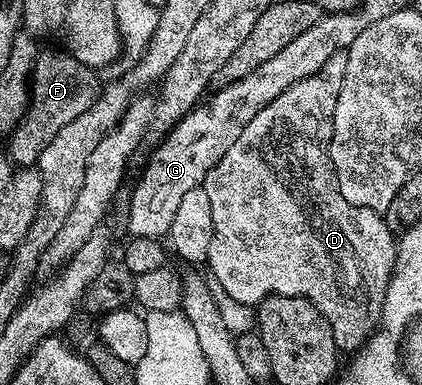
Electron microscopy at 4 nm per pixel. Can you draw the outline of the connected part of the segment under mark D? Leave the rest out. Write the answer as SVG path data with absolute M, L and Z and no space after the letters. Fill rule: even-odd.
M337 52L331 58L327 58L327 62L318 72L303 78L303 82L295 82L295 86L283 90L283 94L279 94L279 98L275 98L275 102L263 106L263 110L259 110L259 114L255 114L255 118L251 118L251 122L247 122L247 126L243 130L243 134L239 134L235 146L231 146L231 150L227 150L227 154L223 154L221 161L209 171L203 187L207 198L211 198L211 220L213 222L213 237L211 238L207 268L210 268L211 276L218 280L223 290L236 301L252 306L260 304L268 296L302 296L307 298L324 314L327 322L331 322L331 330L338 350L342 353L353 354L373 335L381 323L383 302L397 257L397 240L395 233L385 225L385 217L382 213L372 212L359 206L351 206L351 202L347 202L347 198L343 198L333 163L329 157L335 102L339 98L339 90L343 86L346 70L346 53Z

